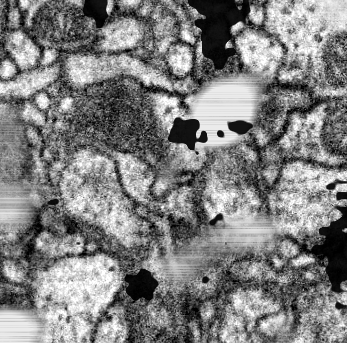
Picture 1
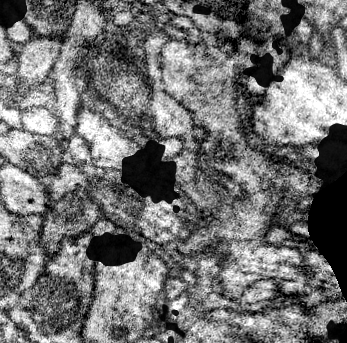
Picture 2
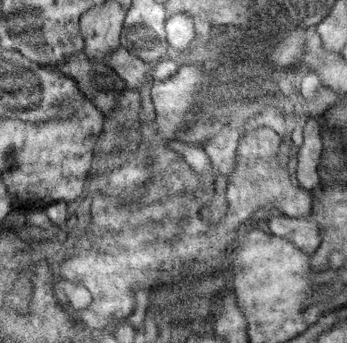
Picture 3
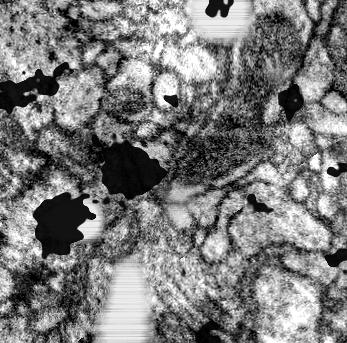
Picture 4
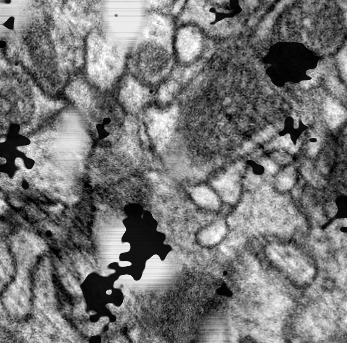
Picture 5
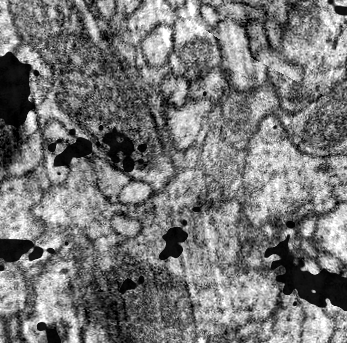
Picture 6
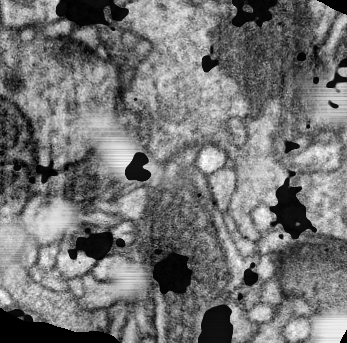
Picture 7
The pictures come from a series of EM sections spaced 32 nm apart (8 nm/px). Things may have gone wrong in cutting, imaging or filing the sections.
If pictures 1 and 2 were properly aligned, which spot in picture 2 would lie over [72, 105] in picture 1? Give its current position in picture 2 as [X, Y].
[121, 24]

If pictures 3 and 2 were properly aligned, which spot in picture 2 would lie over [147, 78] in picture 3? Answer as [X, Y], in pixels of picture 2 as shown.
[82, 165]

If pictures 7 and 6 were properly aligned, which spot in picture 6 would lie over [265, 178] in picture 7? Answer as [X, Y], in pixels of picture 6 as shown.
[75, 207]

